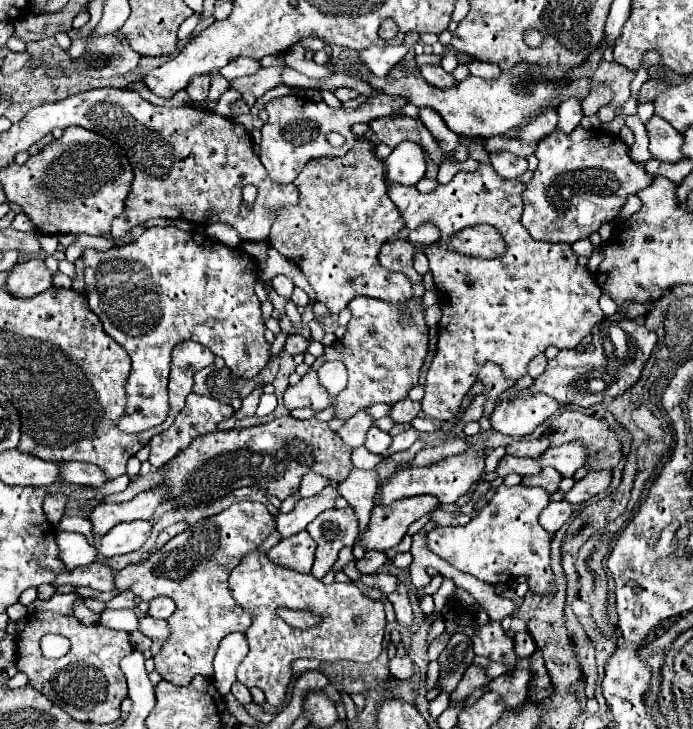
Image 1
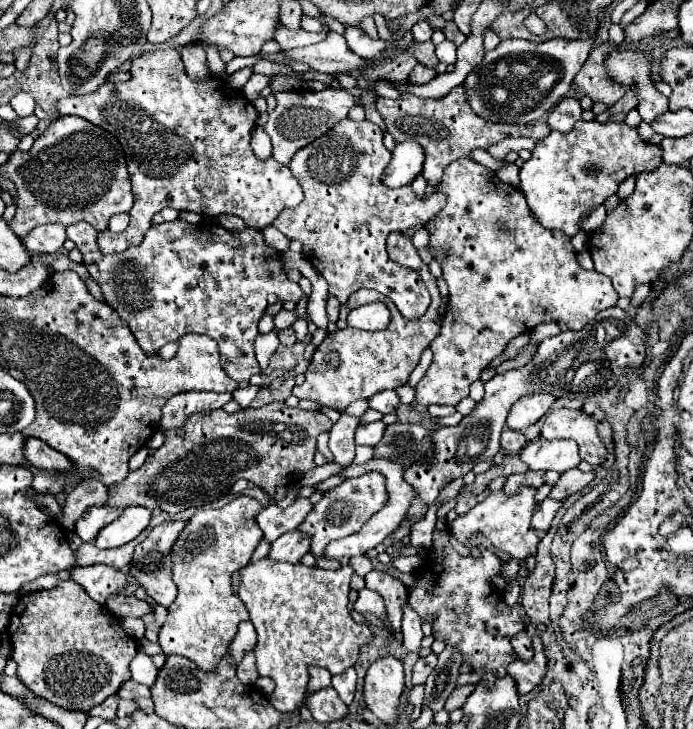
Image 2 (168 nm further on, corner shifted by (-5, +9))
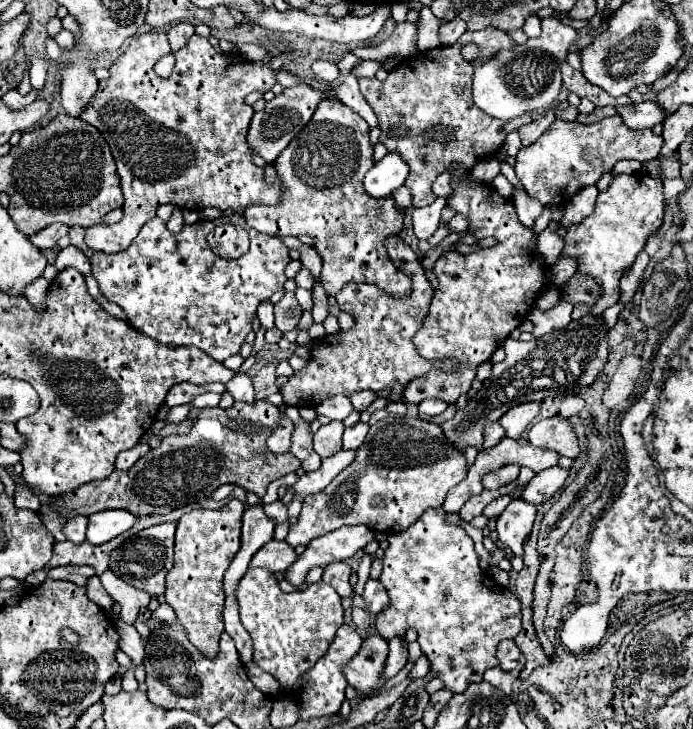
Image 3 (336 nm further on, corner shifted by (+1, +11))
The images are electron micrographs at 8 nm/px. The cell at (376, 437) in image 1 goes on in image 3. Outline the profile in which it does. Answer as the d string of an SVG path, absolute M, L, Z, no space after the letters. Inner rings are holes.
M357 422L355 426L351 428L345 428L345 434L343 434L343 448L345 450L357 450L365 436L367 436L367 430L369 430L369 424L363 424L363 422Z

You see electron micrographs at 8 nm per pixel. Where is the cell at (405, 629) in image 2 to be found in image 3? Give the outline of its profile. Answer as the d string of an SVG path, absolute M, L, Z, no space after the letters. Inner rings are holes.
M403 636L389 640L389 656L385 662L385 670L383 670L383 680L395 676L405 664L407 664L407 640Z

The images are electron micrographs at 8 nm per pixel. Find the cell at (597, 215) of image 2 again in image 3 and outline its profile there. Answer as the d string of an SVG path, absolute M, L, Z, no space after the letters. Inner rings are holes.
M587 186L583 188L579 194L575 194L567 206L565 206L565 214L561 218L561 226L573 226L583 222L587 216L593 214L595 210L595 200L597 200L597 188L595 186Z

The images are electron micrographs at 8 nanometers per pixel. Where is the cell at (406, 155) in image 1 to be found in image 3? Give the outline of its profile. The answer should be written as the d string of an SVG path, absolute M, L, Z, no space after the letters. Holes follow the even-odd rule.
M387 152L383 160L375 162L375 166L365 176L365 190L375 198L391 196L399 186L405 184L409 174L407 164L395 152Z

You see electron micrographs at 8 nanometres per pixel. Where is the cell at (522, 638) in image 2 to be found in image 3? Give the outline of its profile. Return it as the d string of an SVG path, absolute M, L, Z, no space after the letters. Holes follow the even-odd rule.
M503 640L503 642L499 642L497 658L499 658L499 666L503 670L507 670L507 672L515 670L517 668L517 662L521 658L521 650L517 648L515 640Z

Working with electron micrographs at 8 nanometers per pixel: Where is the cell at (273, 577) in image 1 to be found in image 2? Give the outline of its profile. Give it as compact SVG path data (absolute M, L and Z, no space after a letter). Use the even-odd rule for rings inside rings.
M271 558L257 560L243 568L239 598L247 606L257 630L257 670L261 676L275 680L269 702L273 702L279 712L291 712L303 704L309 666L321 666L331 674L341 674L355 664L359 648L373 640L373 632L357 624L347 608L351 574L351 566L321 570L301 562L273 562Z

